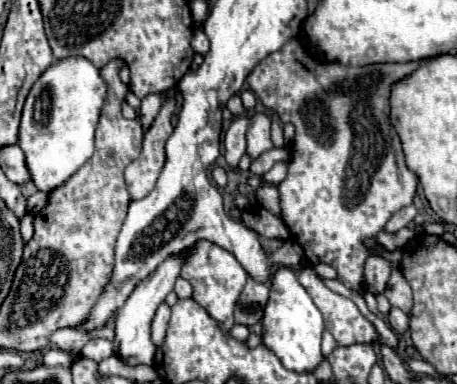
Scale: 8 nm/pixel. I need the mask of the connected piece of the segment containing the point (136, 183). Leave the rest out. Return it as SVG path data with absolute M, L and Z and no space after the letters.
M174 100L164 102L156 120L144 134L144 148L142 148L140 158L136 158L124 172L132 200L144 198L154 188L154 184L158 180L158 174L166 162L164 142L168 140L168 136L174 130L172 128L174 108L176 108Z

